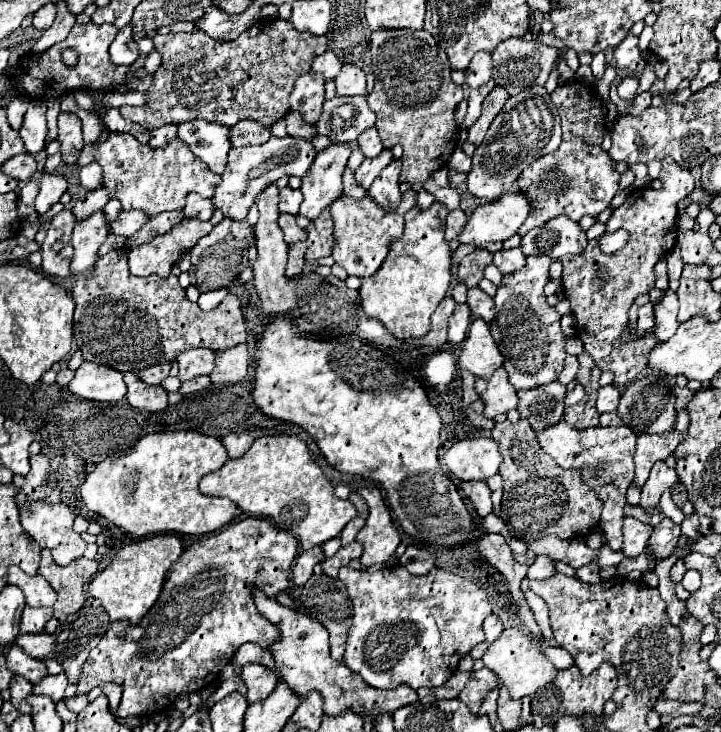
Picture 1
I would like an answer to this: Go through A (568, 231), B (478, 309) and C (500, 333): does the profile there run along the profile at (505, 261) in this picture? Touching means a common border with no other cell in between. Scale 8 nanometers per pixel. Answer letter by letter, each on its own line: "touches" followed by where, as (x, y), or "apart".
A: touches (523, 251)
B: apart
C: touches (517, 269)

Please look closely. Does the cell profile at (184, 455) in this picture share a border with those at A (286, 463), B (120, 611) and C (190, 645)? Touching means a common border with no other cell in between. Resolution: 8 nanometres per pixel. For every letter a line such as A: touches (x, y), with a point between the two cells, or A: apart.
A: touches (213, 495)
B: touches (156, 534)
C: touches (218, 530)

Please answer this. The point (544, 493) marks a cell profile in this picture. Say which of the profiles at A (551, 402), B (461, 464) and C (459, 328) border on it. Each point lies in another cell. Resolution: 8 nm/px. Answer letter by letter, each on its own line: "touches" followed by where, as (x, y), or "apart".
A: touches (526, 420)
B: touches (498, 451)
C: apart

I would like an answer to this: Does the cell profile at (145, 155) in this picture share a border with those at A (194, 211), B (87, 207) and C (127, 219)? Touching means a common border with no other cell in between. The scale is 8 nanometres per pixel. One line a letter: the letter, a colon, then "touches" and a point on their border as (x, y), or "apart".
A: touches (194, 192)
B: touches (106, 189)
C: touches (143, 211)

